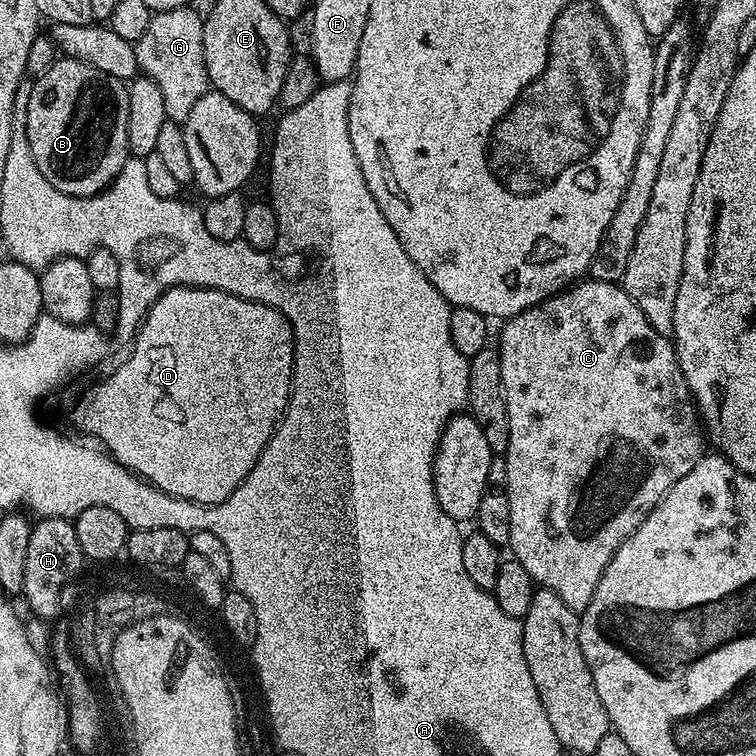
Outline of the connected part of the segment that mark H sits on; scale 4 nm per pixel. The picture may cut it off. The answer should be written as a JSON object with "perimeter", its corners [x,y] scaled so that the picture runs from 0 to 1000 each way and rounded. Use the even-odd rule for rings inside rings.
{"perimeter":[[[61,683],[49,687],[42,693],[40,720],[34,722],[34,749],[29,759],[29,794],[37,798],[44,816],[60,823],[69,823],[81,813],[79,792],[85,788],[85,776],[110,754],[114,747],[114,737],[108,733],[108,722],[103,722],[103,706],[101,694],[95,688],[83,688],[79,683]]]}

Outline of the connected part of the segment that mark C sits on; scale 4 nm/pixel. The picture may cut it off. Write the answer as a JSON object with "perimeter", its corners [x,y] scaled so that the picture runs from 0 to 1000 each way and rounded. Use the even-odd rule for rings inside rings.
{"perimeter":[[[782,368],[774,369],[771,373],[763,373],[747,381],[746,385],[735,388],[734,392],[726,392],[724,397],[708,402],[694,413],[685,414],[684,418],[671,419],[665,429],[667,435],[661,439],[659,464],[664,479],[664,516],[669,526],[669,548],[675,553],[675,590],[664,601],[669,611],[669,638],[665,649],[671,651],[675,659],[675,712],[671,724],[677,725],[676,734],[685,743],[690,743],[692,751],[701,758],[701,765],[709,774],[733,780],[733,786],[738,786],[738,791],[743,791],[743,796],[749,796],[749,802],[754,802],[754,807],[759,807],[766,812],[775,807],[775,802],[780,802],[780,796],[786,791],[786,780],[791,775],[807,738],[812,738],[817,722],[823,722],[823,717],[828,717],[828,712],[833,712],[833,706],[839,706],[839,701],[844,701],[844,696],[849,696],[849,690],[857,684],[866,667],[878,657],[881,648],[886,648],[886,643],[892,643],[892,638],[897,638],[897,632],[907,632],[907,627],[913,627],[913,622],[918,622],[921,612],[933,603],[934,571],[929,565],[927,552],[923,549],[921,530],[917,529],[914,519],[910,517],[910,507],[899,488],[899,480],[894,472],[893,454],[870,437],[865,437],[865,431],[860,431],[860,426],[854,426],[854,415],[849,415],[849,410],[844,410],[839,394],[833,394],[833,389],[828,389],[828,384],[820,376],[808,376],[807,373],[796,373]]]}

